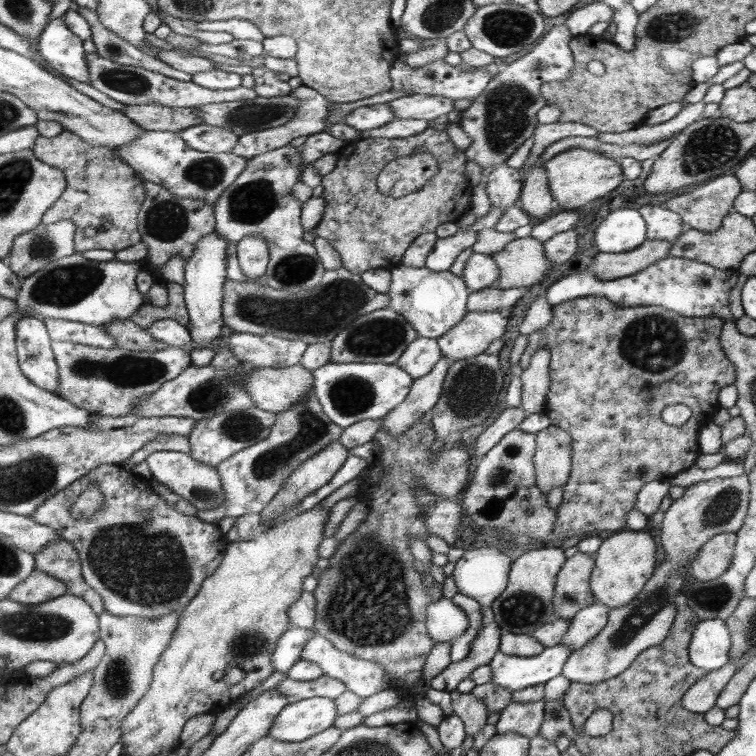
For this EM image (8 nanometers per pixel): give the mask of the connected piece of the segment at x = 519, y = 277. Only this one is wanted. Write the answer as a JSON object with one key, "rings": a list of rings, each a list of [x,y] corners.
{"rings":[[[530,237],[514,238],[491,258],[500,270],[495,286],[502,289],[532,286],[552,266],[544,257],[543,245]]]}

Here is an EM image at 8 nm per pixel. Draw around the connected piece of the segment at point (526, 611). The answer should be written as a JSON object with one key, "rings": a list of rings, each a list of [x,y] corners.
{"rings":[[[555,546],[531,547],[514,557],[507,588],[491,605],[496,625],[502,633],[531,635],[540,626],[557,619],[552,608],[552,598],[557,574],[566,559],[564,551]]]}

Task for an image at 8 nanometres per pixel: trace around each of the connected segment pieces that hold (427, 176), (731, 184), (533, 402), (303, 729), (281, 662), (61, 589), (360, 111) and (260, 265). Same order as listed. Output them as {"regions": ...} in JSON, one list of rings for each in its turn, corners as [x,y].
{"regions":[[[[413,152],[408,157],[402,156],[386,163],[376,178],[377,190],[378,192],[382,192],[384,196],[392,196],[392,198],[406,196],[410,192],[422,189],[426,183],[438,175],[438,172],[438,159],[430,152],[420,152],[419,154]]],[[[727,174],[706,183],[694,185],[681,194],[673,195],[663,206],[679,214],[687,228],[695,228],[702,232],[714,232],[722,225],[724,216],[733,210],[734,200],[742,192],[739,179],[735,175]]],[[[544,345],[532,354],[528,368],[523,369],[519,376],[522,381],[521,408],[527,414],[542,412],[546,405],[550,378],[548,369],[550,364],[550,348]]],[[[334,698],[291,700],[271,723],[267,736],[282,742],[300,742],[331,728],[337,715]]],[[[292,625],[280,636],[280,640],[276,643],[272,657],[271,670],[273,672],[290,671],[290,668],[300,659],[302,650],[308,639],[310,639],[312,631],[295,628]]],[[[34,569],[28,577],[11,590],[7,599],[24,605],[36,605],[68,593],[66,584],[42,569]]],[[[384,103],[360,106],[360,108],[352,110],[343,123],[359,132],[369,133],[392,120],[394,120],[393,110]]],[[[250,234],[237,242],[237,258],[245,276],[251,280],[262,279],[269,264],[269,251],[261,236]]]]}

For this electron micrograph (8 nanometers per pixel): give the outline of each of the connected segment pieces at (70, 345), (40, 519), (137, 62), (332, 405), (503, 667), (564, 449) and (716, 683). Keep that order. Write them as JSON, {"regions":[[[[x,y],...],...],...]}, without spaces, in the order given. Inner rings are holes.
{"regions":[[[[51,341],[51,347],[58,366],[57,392],[60,398],[72,402],[93,415],[126,416],[136,414],[136,403],[140,397],[146,397],[158,391],[168,380],[180,375],[191,365],[191,354],[182,347],[167,345],[164,350],[128,351],[121,347],[100,348],[70,341]]],[[[100,464],[98,468],[92,468],[86,476],[78,478],[65,489],[42,501],[32,513],[32,520],[52,528],[58,536],[72,543],[81,560],[83,579],[101,597],[105,612],[110,615],[158,619],[177,613],[197,596],[204,579],[214,573],[224,558],[229,540],[217,524],[178,512],[178,509],[166,503],[166,500],[154,493],[155,491],[150,481],[132,473],[130,469],[124,469],[120,464]],[[90,482],[98,486],[104,501],[92,517],[74,519],[70,508],[90,486]]],[[[75,7],[75,10],[86,18],[90,27],[92,27],[92,42],[96,45],[95,53],[98,56],[109,58],[120,64],[140,66],[181,81],[192,80],[192,75],[168,66],[166,62],[144,53],[136,46],[132,46],[130,42],[116,36],[114,32],[110,32],[108,28],[104,28],[100,24],[96,10],[86,7]]],[[[328,362],[311,371],[314,395],[326,416],[342,428],[359,420],[384,418],[408,395],[413,378],[396,363],[336,363]]],[[[561,644],[546,647],[541,654],[530,657],[508,656],[499,651],[487,666],[490,666],[492,672],[492,684],[512,693],[530,686],[543,685],[562,674],[570,654]]],[[[550,425],[536,432],[536,450],[533,456],[536,484],[540,492],[548,494],[552,488],[564,486],[572,468],[570,434],[558,426]]],[[[728,663],[719,670],[707,672],[684,693],[682,706],[692,712],[708,712],[716,706],[720,691],[736,672],[737,669]]]]}

